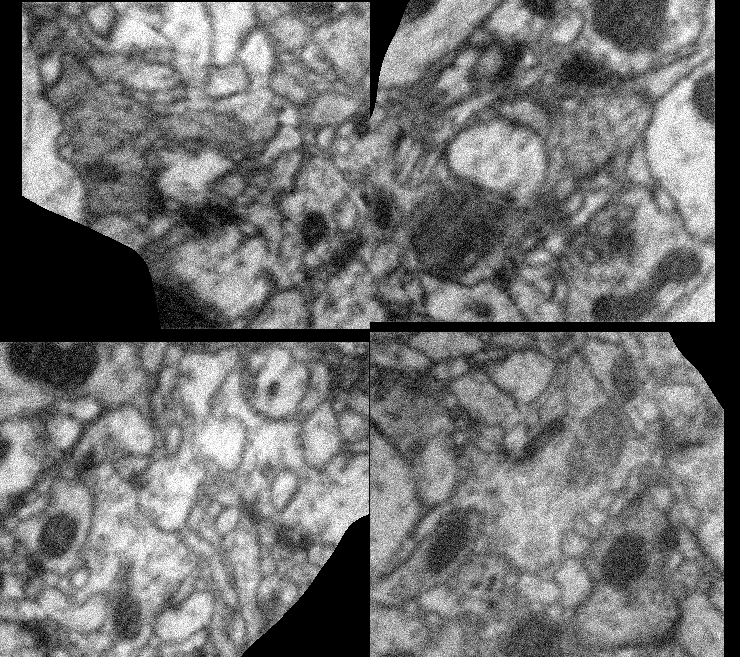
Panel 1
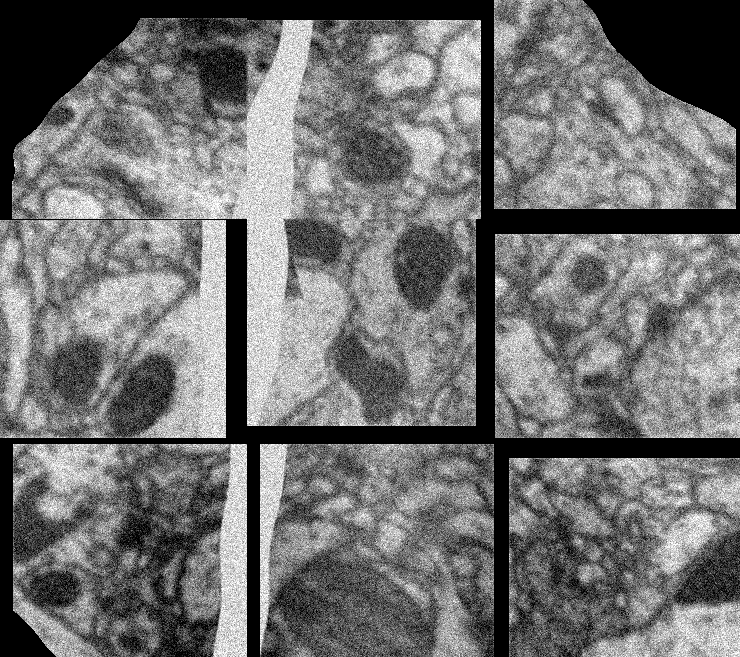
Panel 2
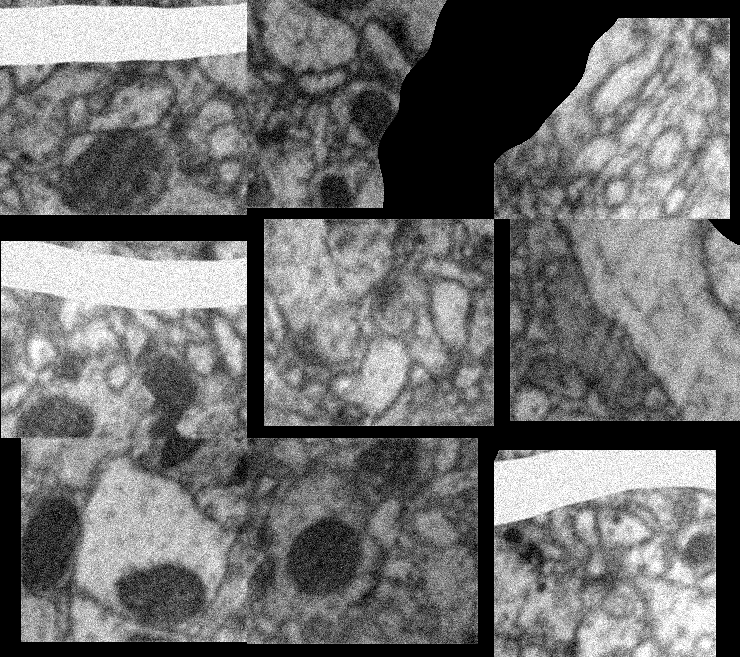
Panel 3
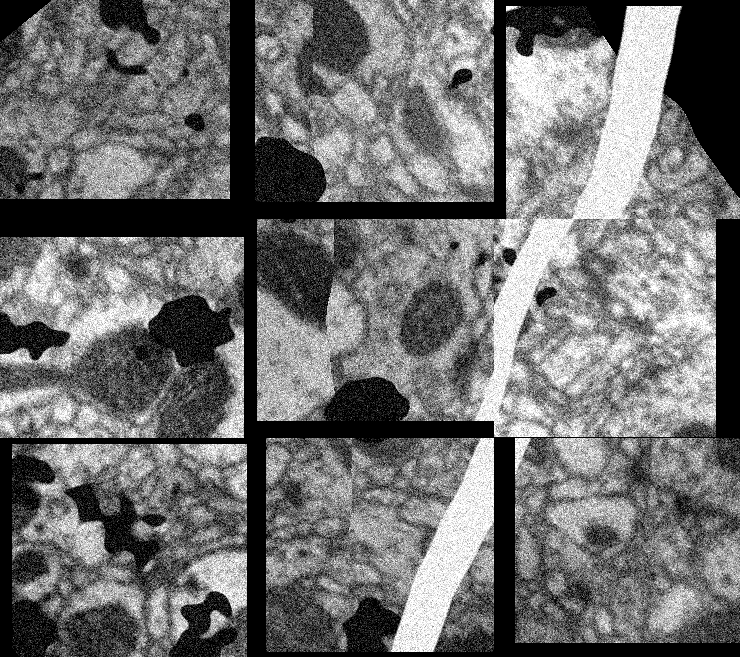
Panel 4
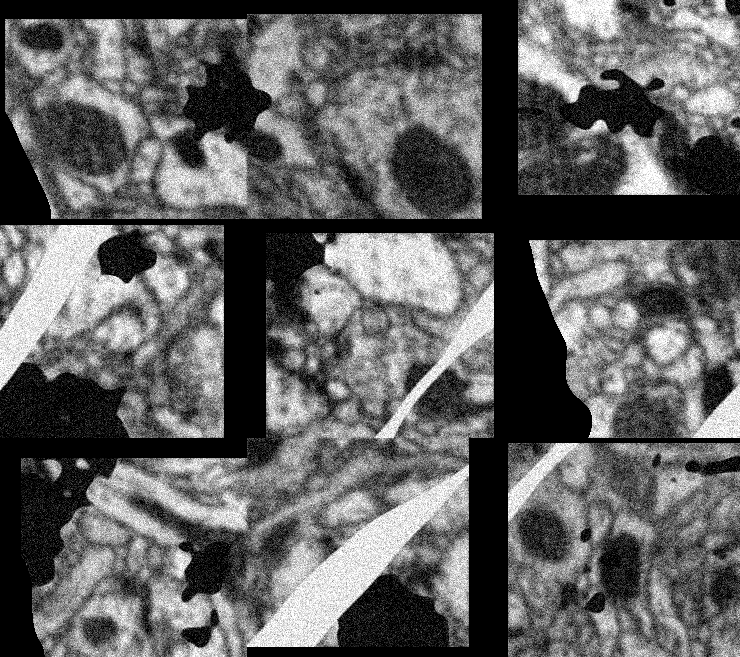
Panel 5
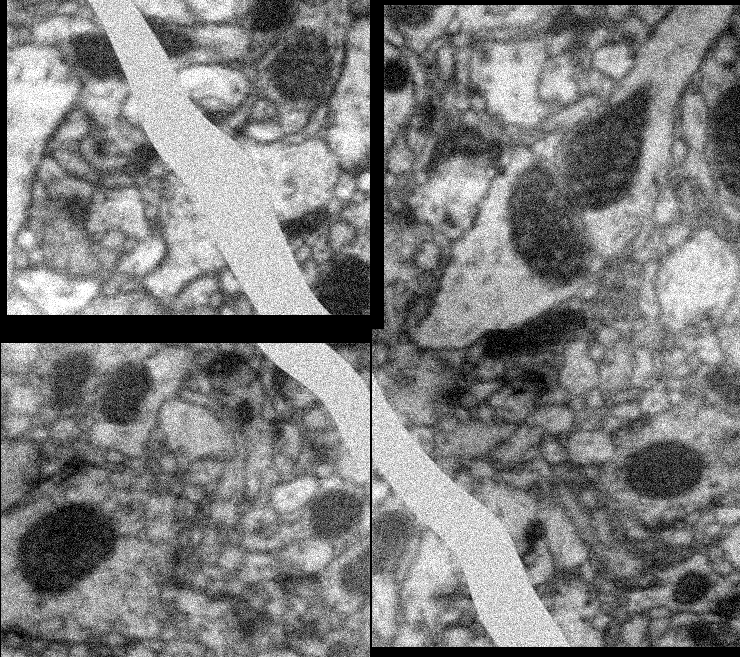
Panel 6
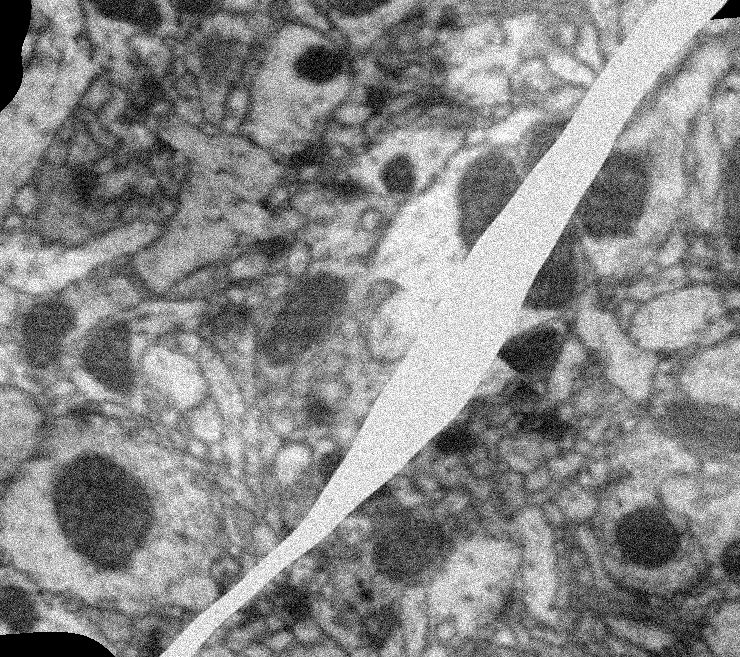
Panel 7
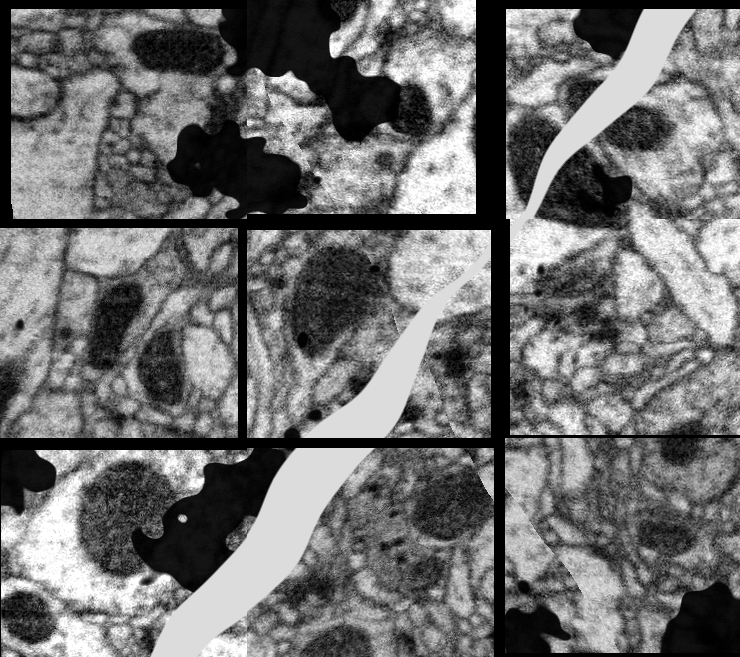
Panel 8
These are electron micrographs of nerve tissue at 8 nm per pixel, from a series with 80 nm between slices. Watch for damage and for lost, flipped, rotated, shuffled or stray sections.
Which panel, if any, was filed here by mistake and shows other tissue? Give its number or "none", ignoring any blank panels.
none

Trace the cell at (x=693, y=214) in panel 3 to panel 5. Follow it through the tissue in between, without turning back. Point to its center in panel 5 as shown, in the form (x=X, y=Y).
(x=637, y=651)

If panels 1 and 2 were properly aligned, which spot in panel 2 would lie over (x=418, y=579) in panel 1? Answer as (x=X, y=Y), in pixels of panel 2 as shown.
(x=335, y=252)

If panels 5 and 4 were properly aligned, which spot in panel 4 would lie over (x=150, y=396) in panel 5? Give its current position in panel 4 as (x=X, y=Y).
(x=556, y=600)

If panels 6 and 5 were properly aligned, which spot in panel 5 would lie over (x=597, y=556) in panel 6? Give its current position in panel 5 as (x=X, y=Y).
(x=354, y=479)

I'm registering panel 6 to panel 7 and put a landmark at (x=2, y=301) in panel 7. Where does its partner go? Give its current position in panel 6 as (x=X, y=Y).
(x=26, y=349)

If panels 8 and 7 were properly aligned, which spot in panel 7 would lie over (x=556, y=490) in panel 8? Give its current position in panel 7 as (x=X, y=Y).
(x=520, y=585)

